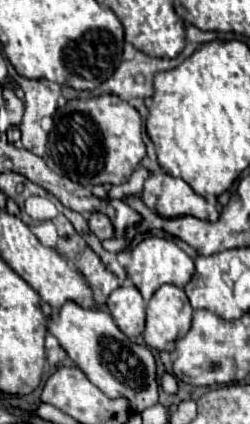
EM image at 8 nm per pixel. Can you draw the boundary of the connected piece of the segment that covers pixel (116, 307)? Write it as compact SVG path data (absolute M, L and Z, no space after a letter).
M120 286L108 296L106 306L112 312L116 326L128 338L136 338L144 332L146 308L144 308L144 298L136 286Z

